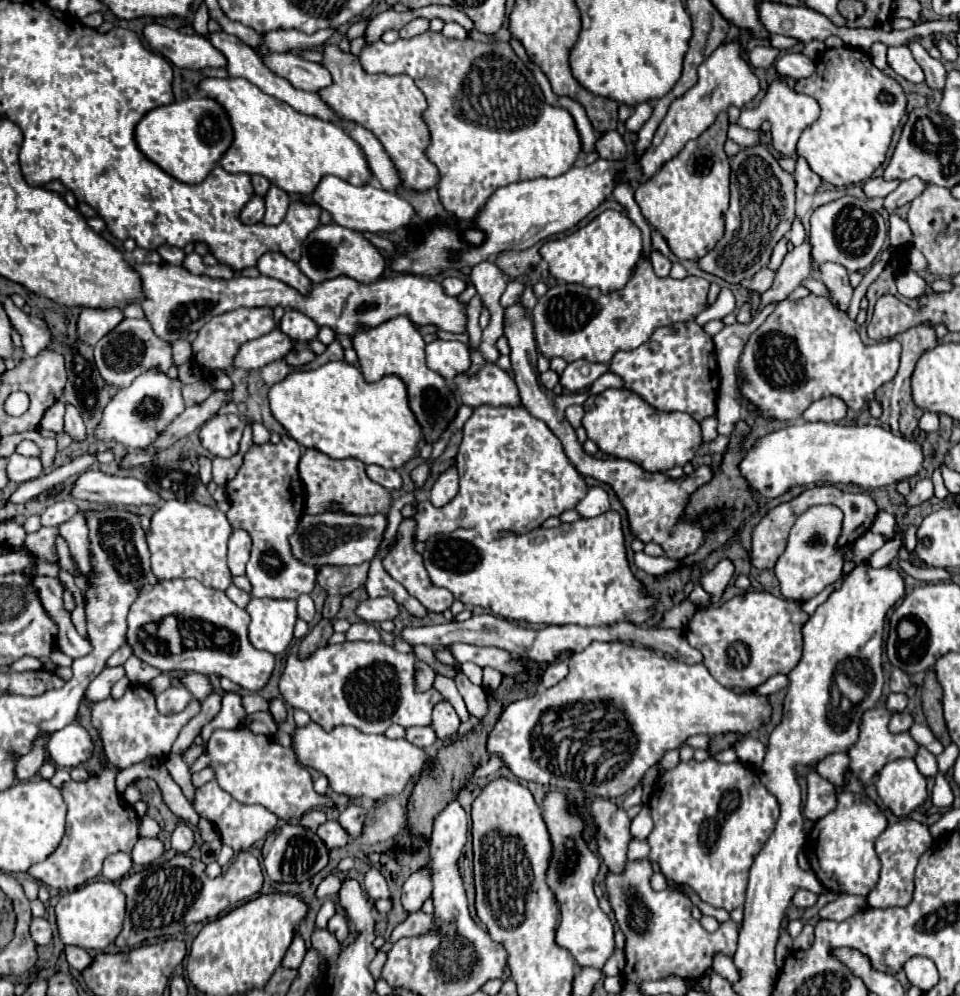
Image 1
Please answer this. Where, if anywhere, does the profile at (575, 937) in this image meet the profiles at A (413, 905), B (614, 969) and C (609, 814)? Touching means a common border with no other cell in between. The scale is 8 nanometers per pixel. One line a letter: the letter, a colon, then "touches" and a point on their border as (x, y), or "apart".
A: apart
B: touches (608, 958)
C: touches (598, 855)

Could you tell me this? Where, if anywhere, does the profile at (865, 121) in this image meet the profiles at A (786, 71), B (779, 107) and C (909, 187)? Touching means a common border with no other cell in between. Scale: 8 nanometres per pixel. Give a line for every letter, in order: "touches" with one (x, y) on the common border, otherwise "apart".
A: touches (809, 75)
B: touches (812, 122)
C: apart

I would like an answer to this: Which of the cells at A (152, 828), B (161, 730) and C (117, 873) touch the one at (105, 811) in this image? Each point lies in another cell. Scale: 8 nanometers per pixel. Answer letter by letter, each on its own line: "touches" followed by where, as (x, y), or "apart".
A: touches (138, 828)
B: touches (113, 766)
C: touches (108, 856)

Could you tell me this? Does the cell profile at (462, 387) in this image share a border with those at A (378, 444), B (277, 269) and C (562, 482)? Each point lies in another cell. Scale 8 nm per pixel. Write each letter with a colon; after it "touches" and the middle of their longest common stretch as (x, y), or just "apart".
A: apart
B: apart
C: touches (496, 406)

